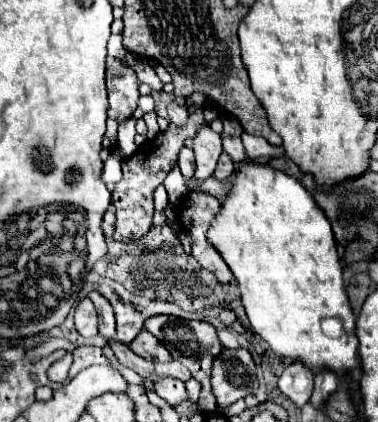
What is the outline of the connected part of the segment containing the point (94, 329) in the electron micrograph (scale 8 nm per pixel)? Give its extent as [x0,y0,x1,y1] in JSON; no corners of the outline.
[74,298,98,336]

